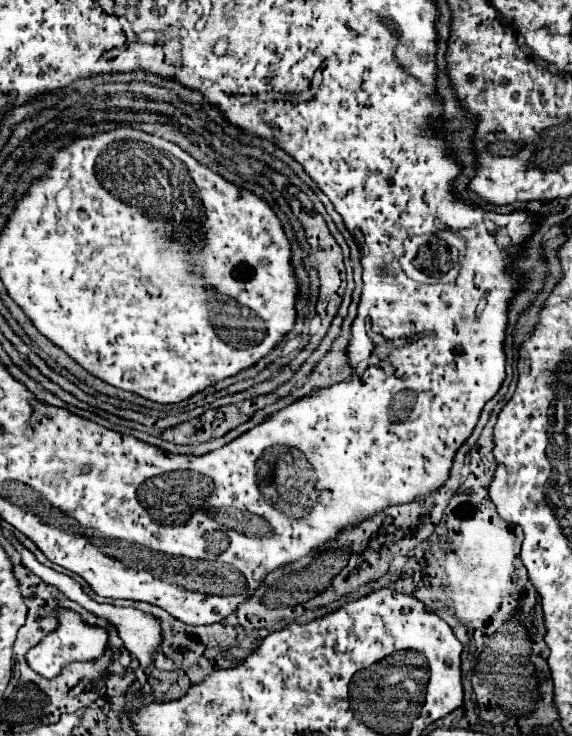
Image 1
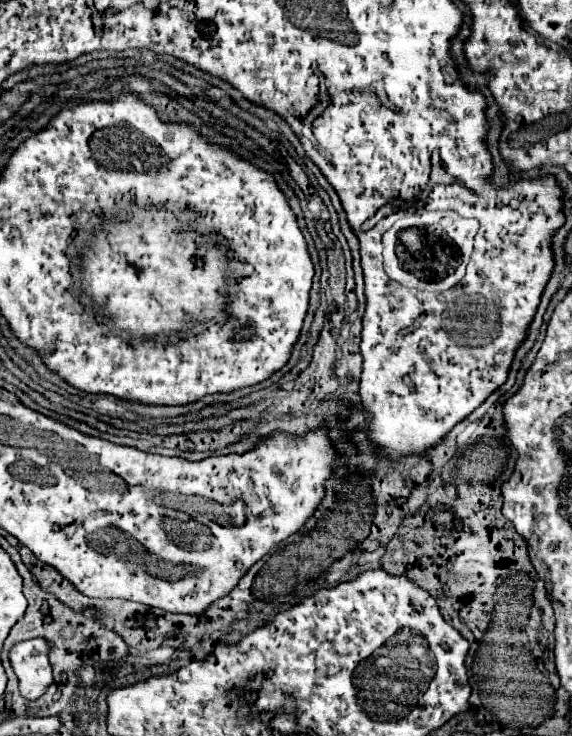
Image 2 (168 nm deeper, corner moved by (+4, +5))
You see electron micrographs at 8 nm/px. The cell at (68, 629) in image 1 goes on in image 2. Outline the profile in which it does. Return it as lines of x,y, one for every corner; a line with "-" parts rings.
42,638
18,642
10,650
10,664
18,676
20,694
26,700
38,700
52,684
52,668
48,668
48,644

